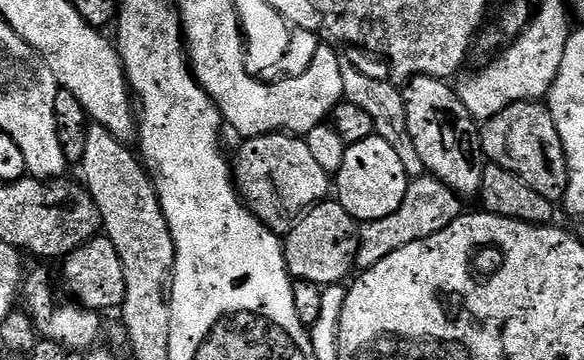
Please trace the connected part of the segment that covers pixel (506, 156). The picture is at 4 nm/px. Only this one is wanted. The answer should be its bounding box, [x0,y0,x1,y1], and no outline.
[480,101,568,203]

